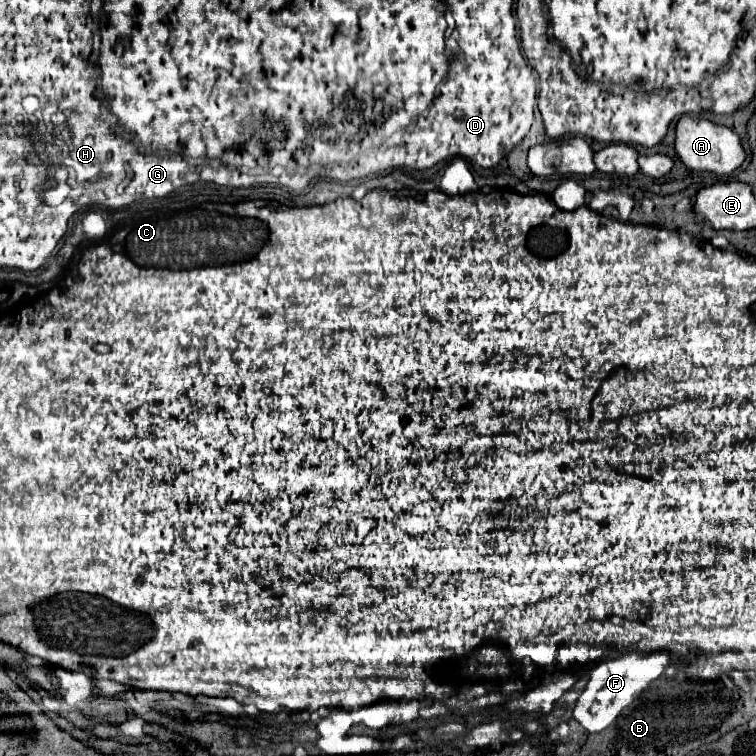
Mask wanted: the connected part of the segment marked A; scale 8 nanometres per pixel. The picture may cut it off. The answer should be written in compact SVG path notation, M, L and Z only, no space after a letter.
M681 117L677 121L675 127L675 151L679 161L695 171L711 171L711 173L719 173L719 175L729 175L733 173L743 161L745 161L745 153L743 153L743 145L737 137L735 131L715 125L707 119L701 117Z

